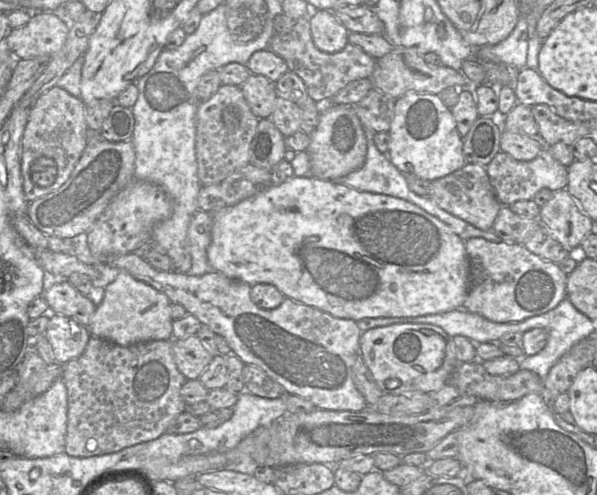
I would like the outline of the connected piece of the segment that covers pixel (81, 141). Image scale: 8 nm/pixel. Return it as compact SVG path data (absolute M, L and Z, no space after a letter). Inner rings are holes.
M54 86L43 93L29 109L21 143L21 175L28 202L60 188L70 177L89 141L86 105L80 98Z

